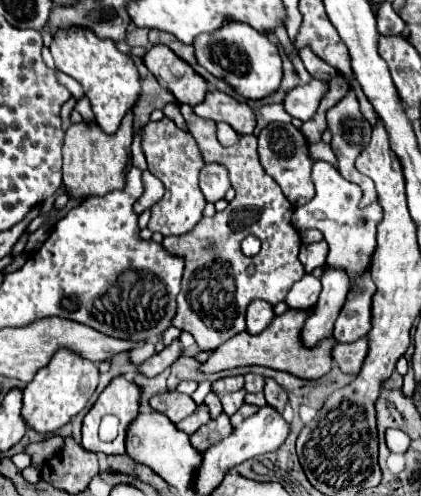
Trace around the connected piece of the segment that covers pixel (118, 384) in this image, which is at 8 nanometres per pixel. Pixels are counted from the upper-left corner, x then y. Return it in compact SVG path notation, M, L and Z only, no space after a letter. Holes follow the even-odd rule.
M125 377L113 379L83 419L81 445L93 453L101 451L105 455L123 455L125 453L125 431L131 425L131 421L139 415L139 395L141 395L141 389L135 383L127 381ZM105 415L115 415L121 421L119 437L111 443L99 441L99 435L97 435L99 423Z

